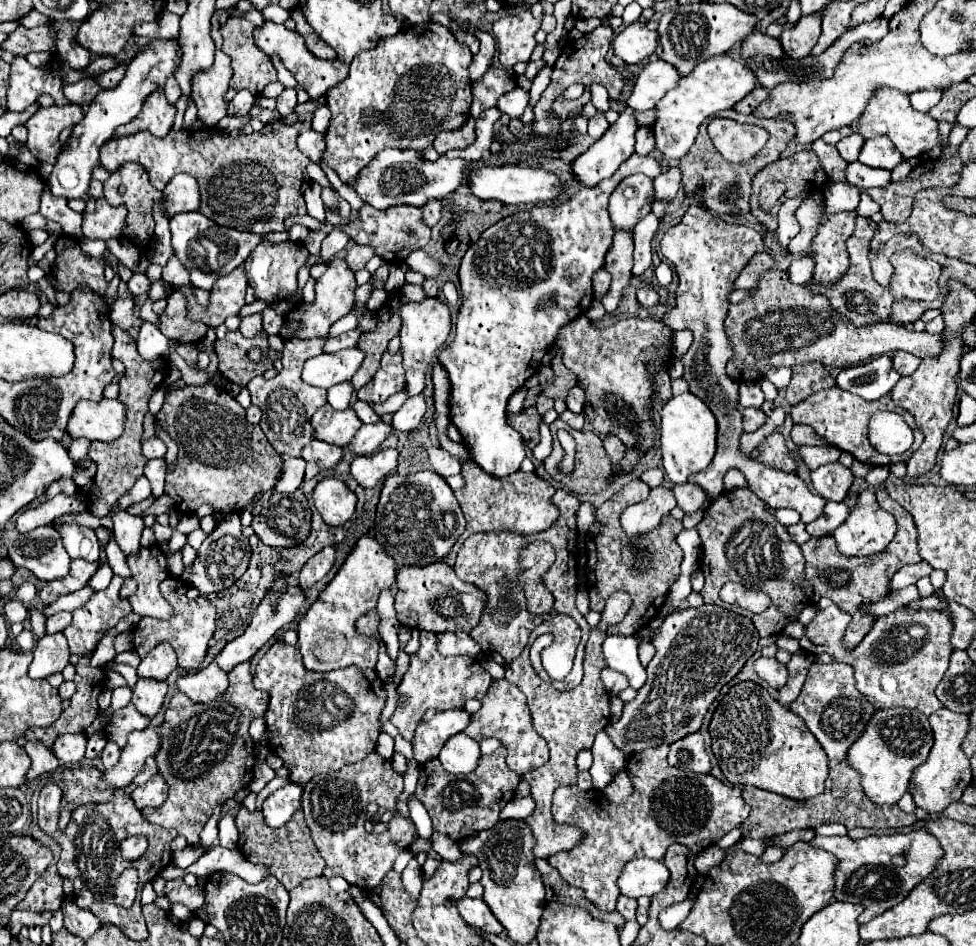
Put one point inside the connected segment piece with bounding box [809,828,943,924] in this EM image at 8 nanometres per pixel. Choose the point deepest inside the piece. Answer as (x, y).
(865, 875)

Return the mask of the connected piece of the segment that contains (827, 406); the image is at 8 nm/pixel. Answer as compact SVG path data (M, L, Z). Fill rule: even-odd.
M833 386L833 388L829 388L829 390L815 392L815 394L809 396L807 400L799 402L797 406L793 406L791 418L793 418L795 424L807 424L807 426L811 426L811 428L815 430L815 434L821 436L827 444L831 444L831 446L835 446L835 448L839 448L839 450L843 450L843 452L849 452L851 456L855 456L855 460L859 460L859 462L863 462L863 464L871 464L871 466L891 466L891 464L895 464L895 462L907 462L909 456L911 456L911 454L921 446L921 442L923 442L923 432L917 428L913 416L911 416L907 410L895 406L889 394L883 396L883 398L879 398L879 400L875 400L875 402L867 402L867 400L861 400L859 396L855 396L855 394L849 394L849 392L845 392L845 390L837 388L837 386ZM881 410L899 412L899 414L905 418L905 422L911 426L914 442L907 452L903 452L903 454L899 454L899 456L887 456L887 454L879 454L879 452L869 444L869 440L867 440L867 424L869 424L869 418L871 418L875 412L881 412Z

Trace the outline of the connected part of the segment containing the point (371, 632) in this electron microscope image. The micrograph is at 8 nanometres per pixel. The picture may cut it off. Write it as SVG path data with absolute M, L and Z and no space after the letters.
M377 610L367 612L365 616L361 616L361 620L357 620L357 632L367 634L367 636L375 636L379 632L379 622L381 622L381 616Z

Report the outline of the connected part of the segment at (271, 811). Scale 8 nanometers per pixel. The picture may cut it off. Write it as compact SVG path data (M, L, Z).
M291 782L275 790L273 794L269 794L261 810L265 816L265 824L269 824L271 828L281 828L301 806L301 794L303 794L303 788Z

